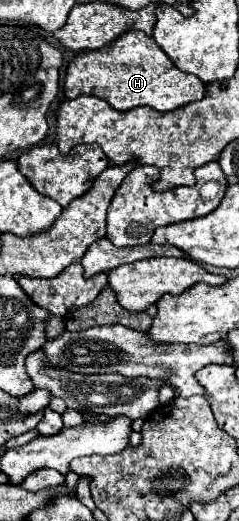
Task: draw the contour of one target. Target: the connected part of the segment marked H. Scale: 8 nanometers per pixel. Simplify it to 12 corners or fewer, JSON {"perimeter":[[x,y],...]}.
{"perimeter":[[143,31],[77,53],[63,93],[117,111],[203,99]]}

